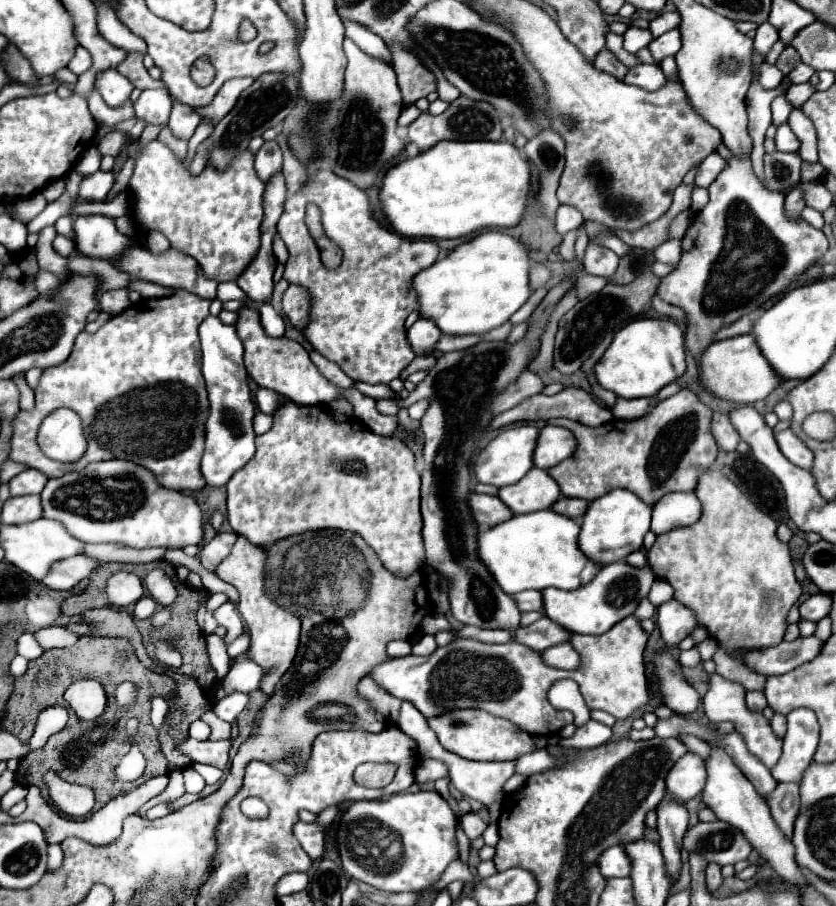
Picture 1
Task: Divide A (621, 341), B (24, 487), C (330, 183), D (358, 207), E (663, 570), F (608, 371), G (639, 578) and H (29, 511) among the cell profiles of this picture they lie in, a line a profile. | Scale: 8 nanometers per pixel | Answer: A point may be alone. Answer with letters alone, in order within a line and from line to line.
A F
B
C D
E
G
H

